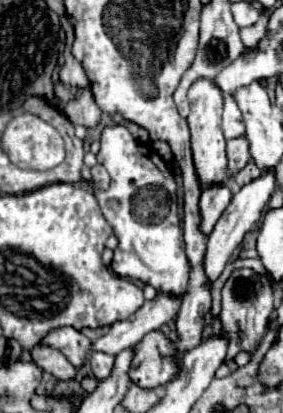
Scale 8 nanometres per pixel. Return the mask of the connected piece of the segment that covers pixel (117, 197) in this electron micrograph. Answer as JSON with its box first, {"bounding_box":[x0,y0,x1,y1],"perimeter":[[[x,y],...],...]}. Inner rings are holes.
{"bounding_box":[93,125,191,295],"perimeter":[[[113,125],[105,127],[101,133],[97,163],[111,175],[111,187],[107,191],[93,189],[105,219],[119,239],[111,269],[119,277],[139,279],[159,293],[181,295],[187,289],[191,265],[185,255],[177,215],[177,183],[165,161],[155,155],[149,145],[139,143],[127,127]]]}

